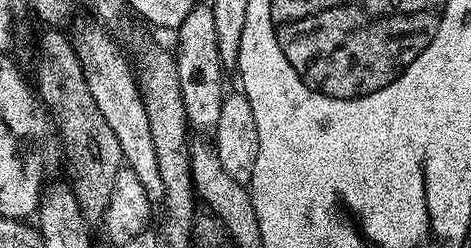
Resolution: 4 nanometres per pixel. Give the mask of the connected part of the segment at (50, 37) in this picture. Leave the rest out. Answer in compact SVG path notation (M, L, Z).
M50 28L38 42L38 82L36 93L46 107L54 129L64 147L64 158L70 161L70 170L74 173L72 187L74 195L84 208L98 206L104 208L110 202L110 193L116 176L124 168L120 144L116 141L108 120L96 108L92 92L88 92L88 80L80 68L80 60L74 51L74 43L62 35L58 28Z

